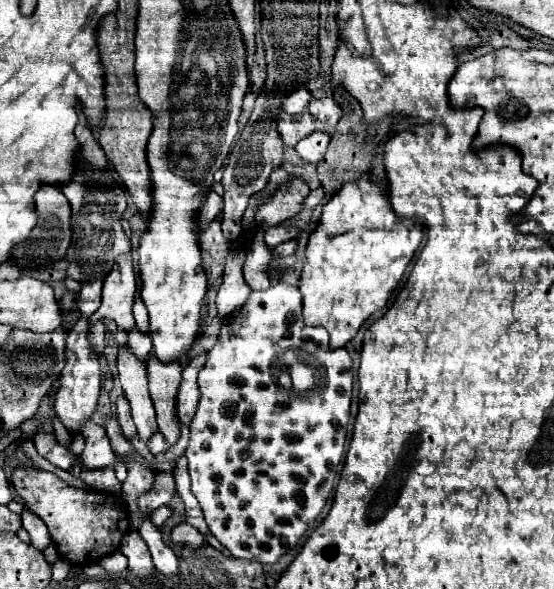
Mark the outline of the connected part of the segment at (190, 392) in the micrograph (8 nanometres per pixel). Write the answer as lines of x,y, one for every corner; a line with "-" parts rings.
206,352
192,358
182,370
182,384
178,392
178,418
182,418
182,424
188,424
198,410
200,400
198,372
204,368
204,364
206,364

